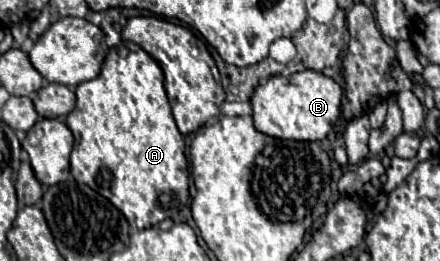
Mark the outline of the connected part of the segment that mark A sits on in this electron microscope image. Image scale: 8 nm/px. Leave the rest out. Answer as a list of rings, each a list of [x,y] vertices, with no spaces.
[[[121,41],[117,47],[109,49],[107,57],[105,57],[105,63],[103,63],[103,69],[99,73],[99,77],[91,79],[91,81],[83,81],[81,85],[77,85],[77,105],[75,109],[67,115],[67,127],[73,131],[75,135],[75,147],[71,151],[71,173],[75,177],[75,181],[79,183],[85,183],[89,185],[91,189],[95,189],[97,193],[101,193],[103,197],[107,197],[125,217],[131,225],[139,227],[139,229],[145,229],[145,227],[155,227],[159,225],[163,219],[171,217],[171,219],[177,219],[179,217],[179,211],[181,207],[188,202],[189,194],[189,165],[187,165],[187,157],[185,157],[185,141],[183,141],[183,135],[179,133],[177,125],[175,125],[175,119],[171,115],[171,105],[169,105],[169,99],[167,99],[167,93],[165,93],[165,87],[163,87],[163,71],[159,67],[159,63],[149,55],[145,53],[137,43],[131,43],[131,41]]]

